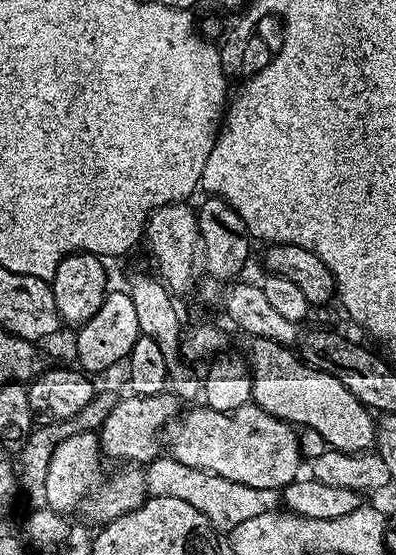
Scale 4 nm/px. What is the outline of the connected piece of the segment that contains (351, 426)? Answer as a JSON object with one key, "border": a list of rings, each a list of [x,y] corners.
{"border":[[[251,338],[249,342],[248,366],[253,379],[253,402],[265,409],[272,417],[282,419],[291,425],[297,425],[299,428],[320,433],[320,437],[324,437],[327,448],[335,451],[366,453],[375,446],[375,416],[370,408],[363,405],[351,391],[344,389],[344,385],[340,385],[340,381],[336,381],[336,377],[312,369],[308,364],[302,362],[301,358],[291,348],[282,347],[276,341]]]}

